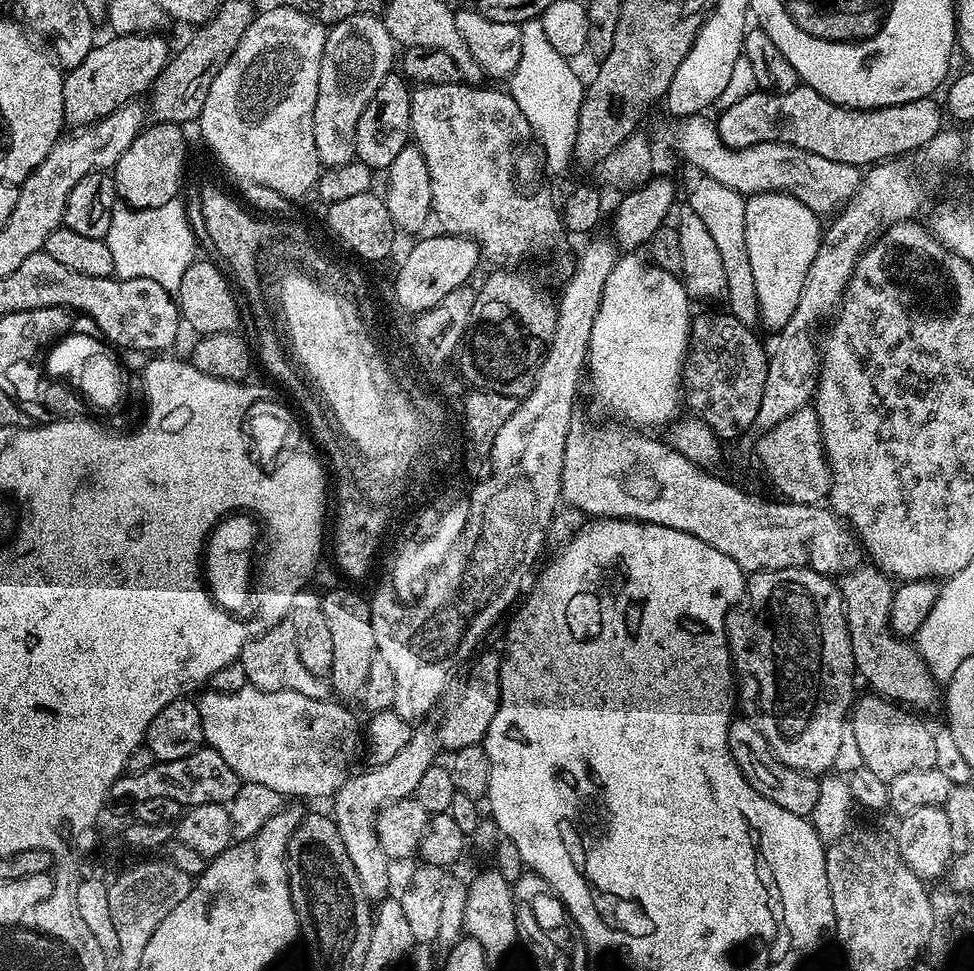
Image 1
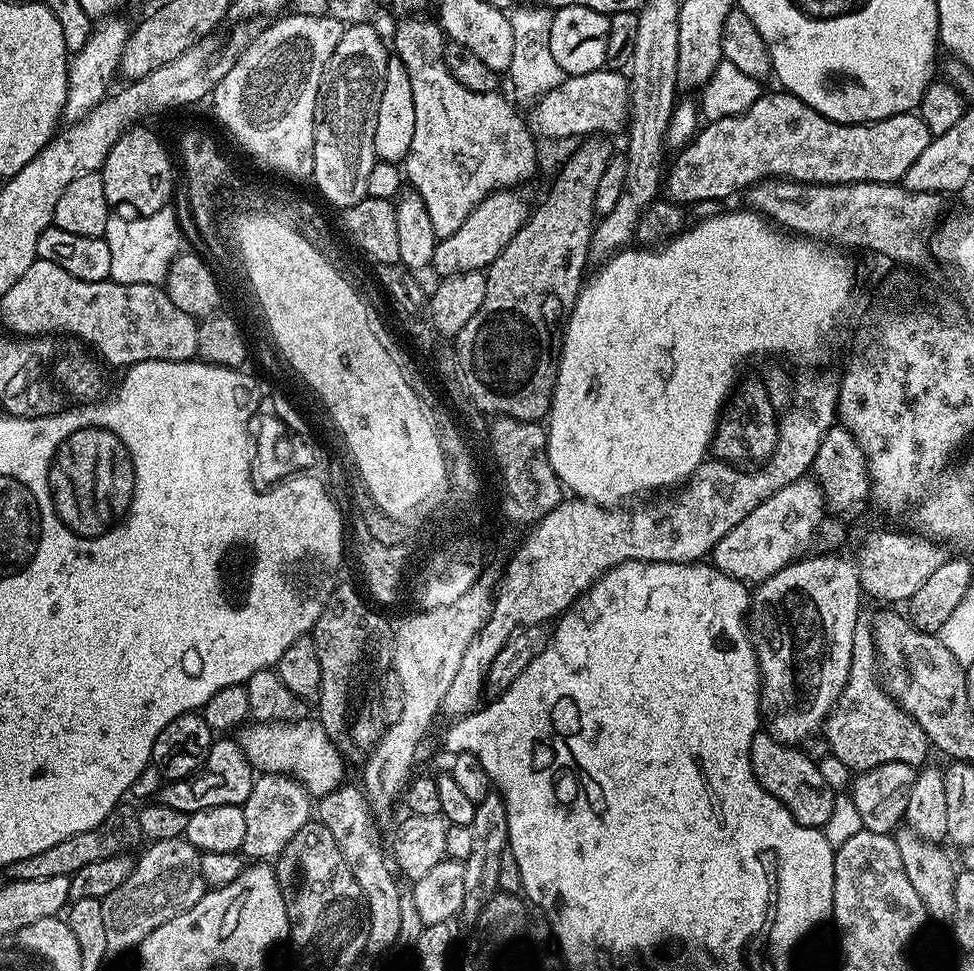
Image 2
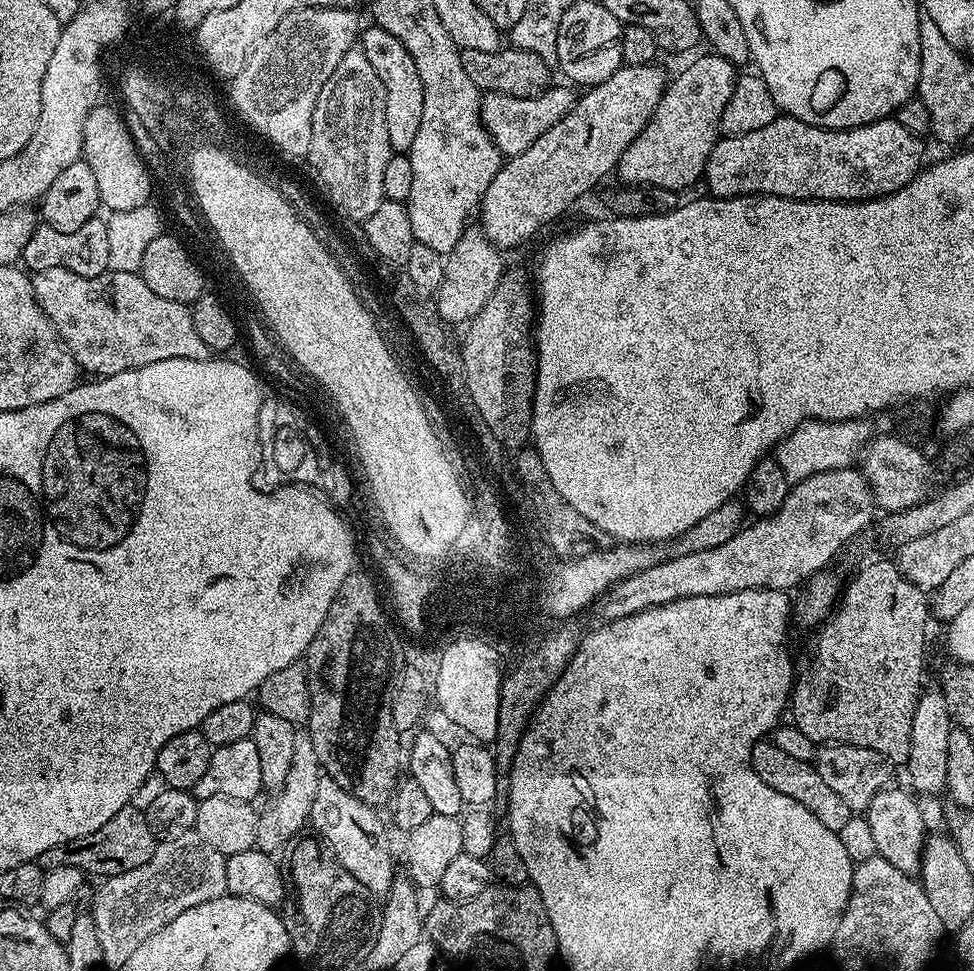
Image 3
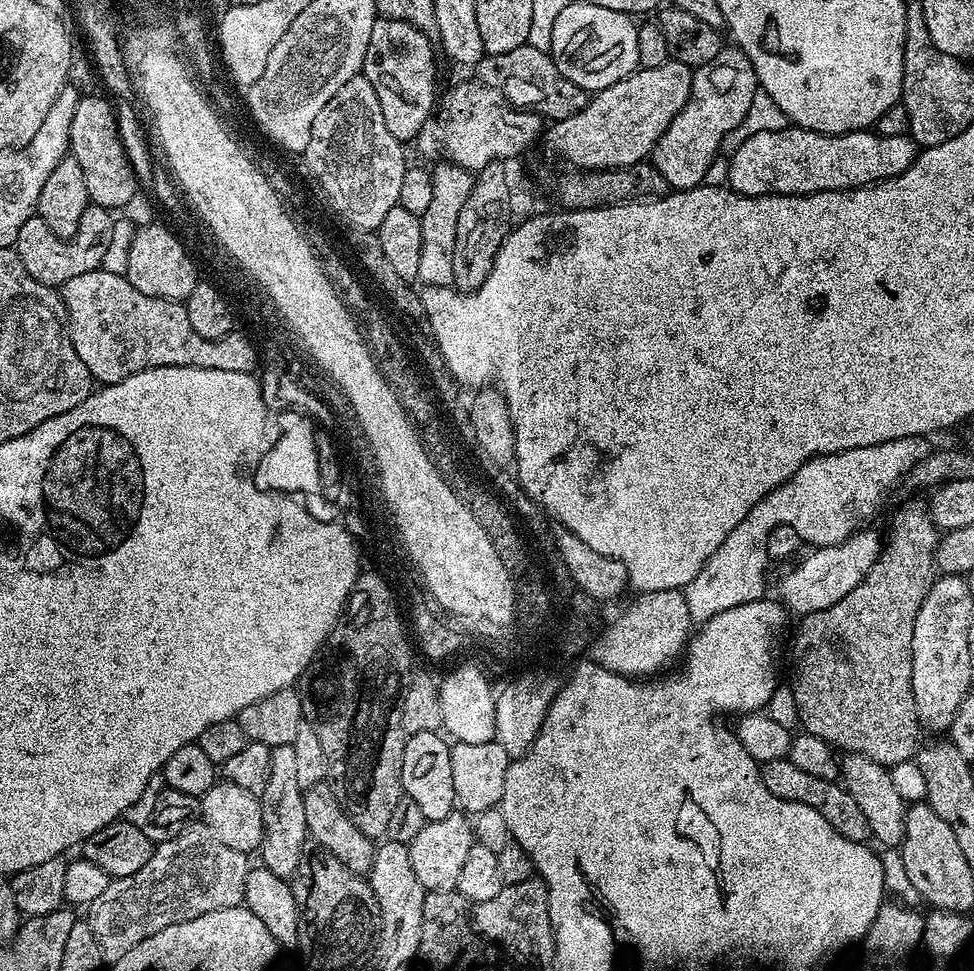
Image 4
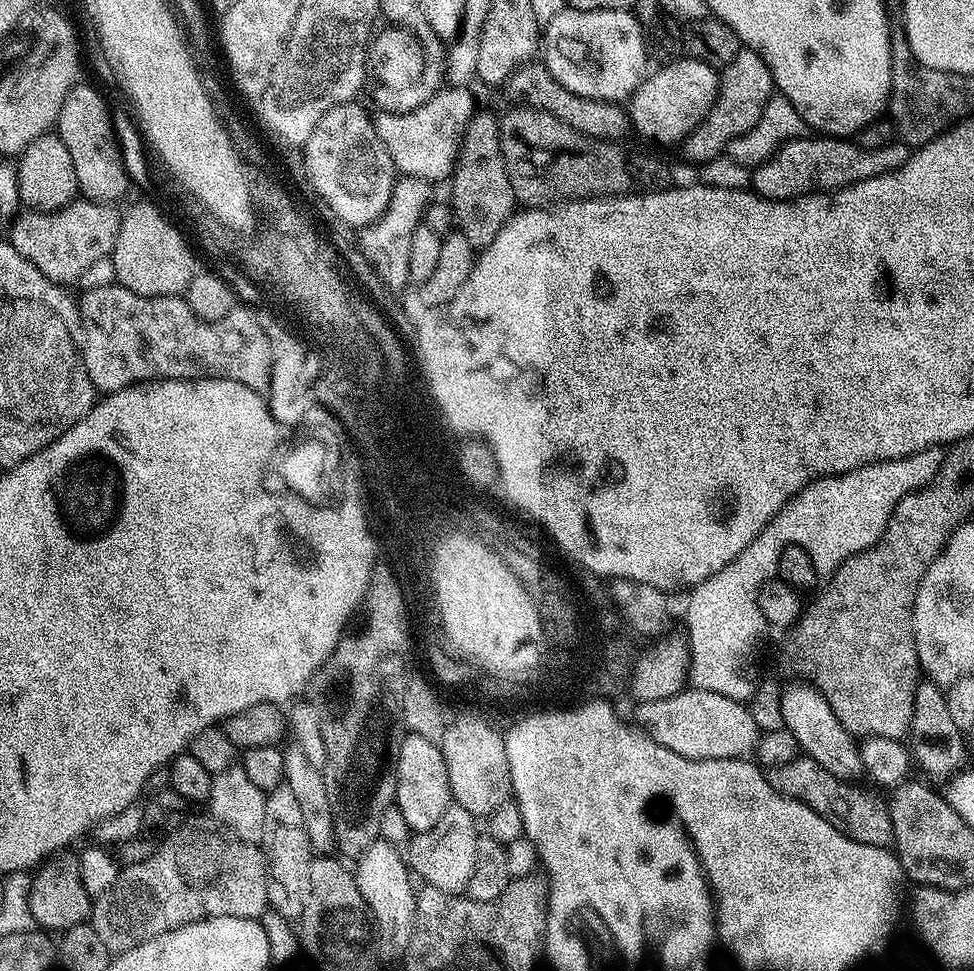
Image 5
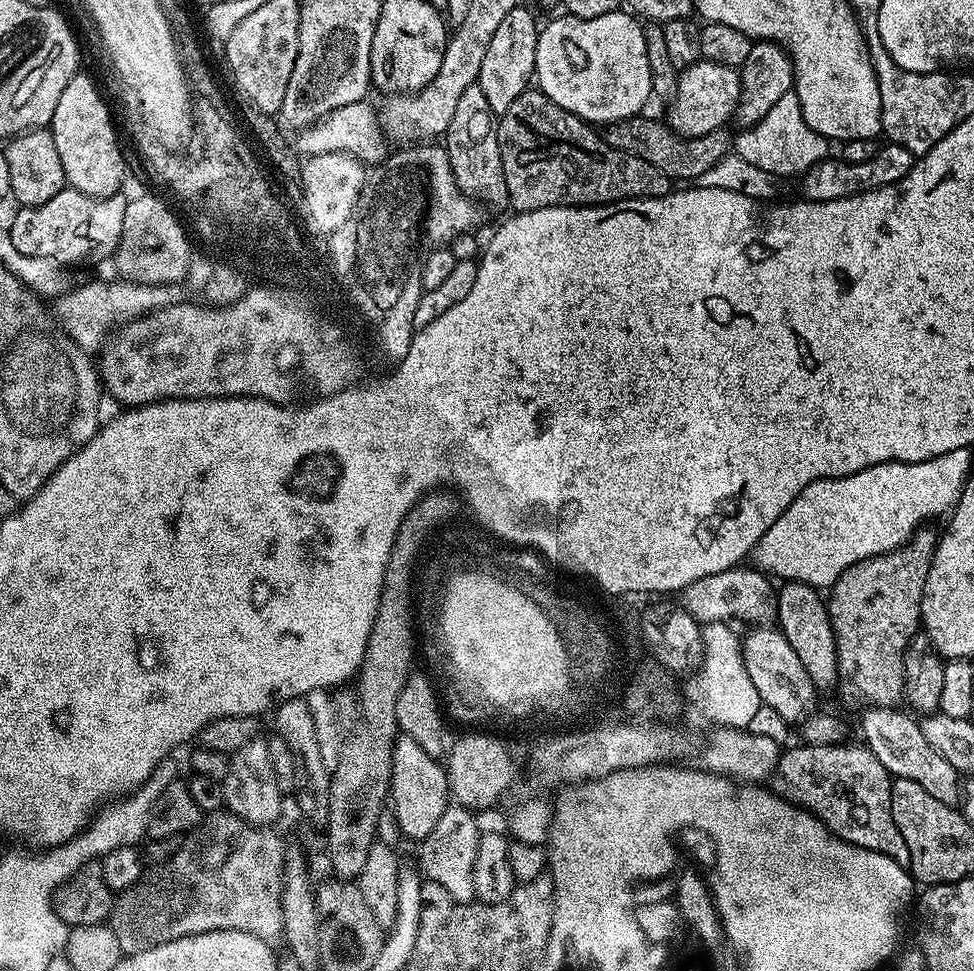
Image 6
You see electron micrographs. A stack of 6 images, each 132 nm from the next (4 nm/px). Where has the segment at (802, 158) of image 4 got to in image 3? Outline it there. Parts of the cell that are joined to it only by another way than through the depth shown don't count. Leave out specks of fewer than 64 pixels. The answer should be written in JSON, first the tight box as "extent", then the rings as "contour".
{"extent":[702,115,924,202],"contour":[[[777,115],[776,120],[769,125],[762,127],[760,130],[752,130],[741,136],[724,136],[717,139],[715,146],[712,147],[712,153],[708,156],[708,161],[704,167],[702,177],[703,183],[708,183],[708,188],[713,197],[723,198],[726,196],[781,196],[791,200],[843,200],[851,202],[853,200],[875,200],[888,196],[892,192],[898,191],[902,186],[906,186],[920,171],[922,161],[920,155],[923,154],[924,148],[921,137],[910,134],[906,126],[902,126],[894,118],[887,120],[876,120],[872,124],[863,124],[857,128],[819,128],[813,124],[802,122],[793,116]]]}

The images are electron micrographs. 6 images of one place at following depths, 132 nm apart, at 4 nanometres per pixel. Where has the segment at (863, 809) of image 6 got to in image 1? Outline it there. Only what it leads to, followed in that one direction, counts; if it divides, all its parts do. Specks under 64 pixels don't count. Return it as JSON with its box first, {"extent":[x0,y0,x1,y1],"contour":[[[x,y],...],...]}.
{"extent":[728,718,820,818],"contour":[[[743,718],[733,719],[728,731],[728,745],[734,762],[742,770],[746,782],[762,794],[762,798],[770,798],[774,806],[782,806],[782,810],[790,810],[790,814],[798,814],[808,818],[818,802],[820,781],[815,775],[799,772],[782,762],[770,750],[766,738],[758,734],[758,730],[748,720]]]}

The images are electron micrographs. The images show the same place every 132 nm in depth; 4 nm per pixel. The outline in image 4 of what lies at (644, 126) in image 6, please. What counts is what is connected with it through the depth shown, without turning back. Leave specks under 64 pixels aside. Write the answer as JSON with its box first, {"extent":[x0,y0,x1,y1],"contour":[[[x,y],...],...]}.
{"extent":[474,43,590,122],"contour":[[[527,43],[518,46],[518,50],[509,50],[507,54],[485,54],[475,64],[474,72],[479,83],[498,90],[516,107],[532,110],[538,106],[541,117],[552,122],[574,114],[582,106],[586,106],[590,99],[589,93],[582,88],[576,88],[574,82],[570,82],[570,78],[566,78],[566,74],[558,70],[549,53]]]}

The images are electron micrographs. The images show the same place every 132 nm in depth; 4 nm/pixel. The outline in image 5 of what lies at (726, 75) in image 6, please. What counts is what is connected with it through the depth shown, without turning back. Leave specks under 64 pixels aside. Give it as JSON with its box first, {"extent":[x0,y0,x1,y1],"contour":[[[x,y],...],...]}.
{"extent":[626,58,720,145],"contour":[[[681,58],[665,63],[656,73],[645,75],[644,81],[636,87],[636,92],[626,104],[626,111],[633,133],[637,132],[644,140],[657,140],[660,144],[679,145],[706,118],[706,114],[714,106],[716,95],[720,89],[720,72],[711,68],[706,62]]]}

